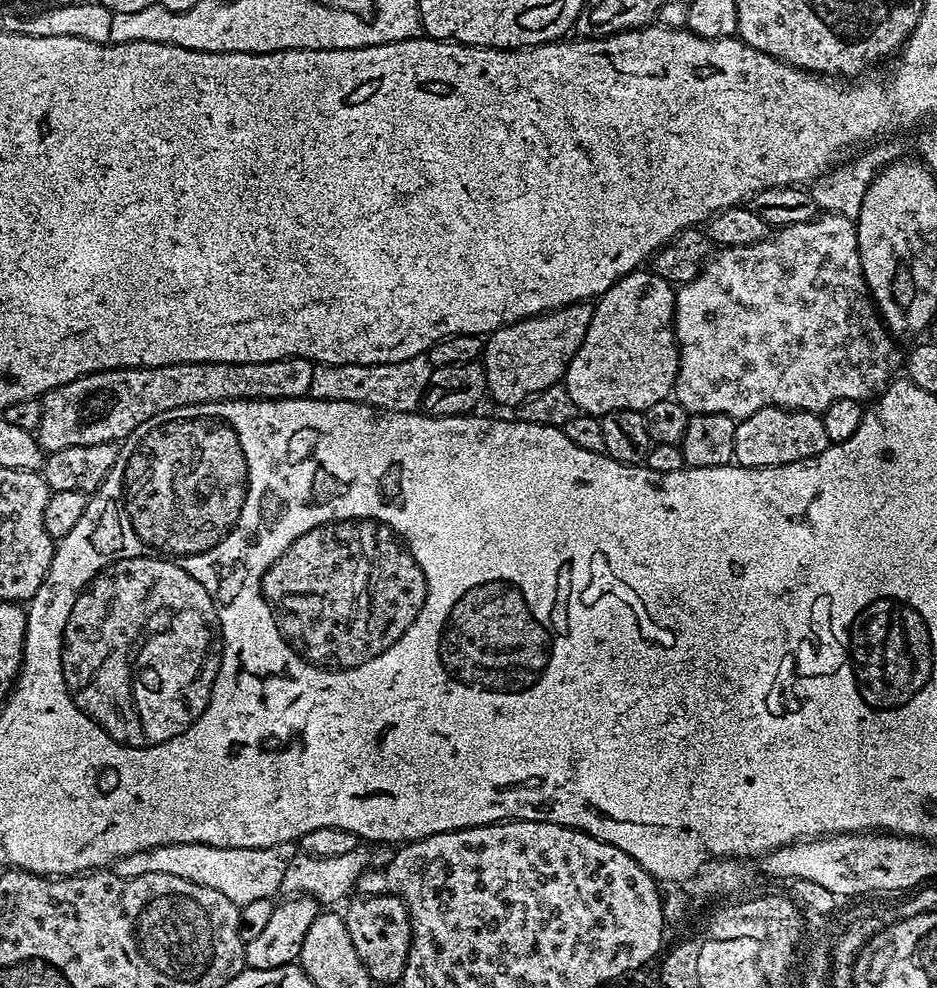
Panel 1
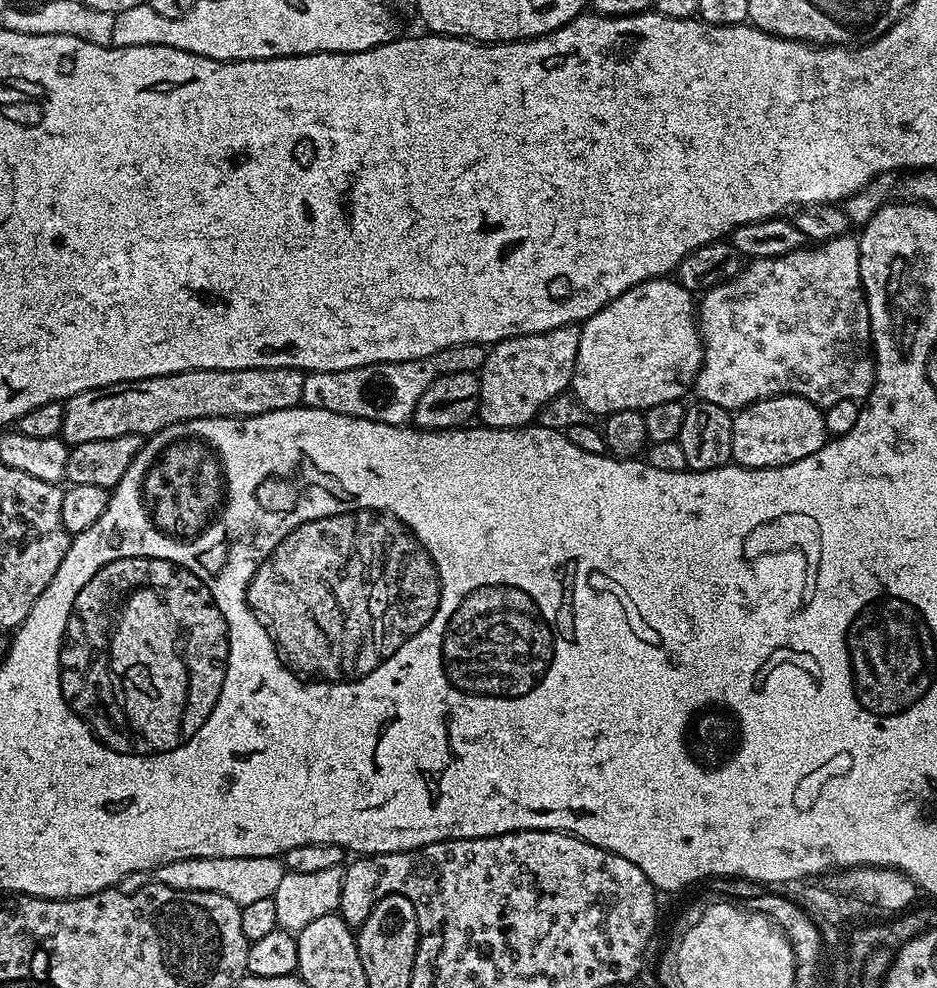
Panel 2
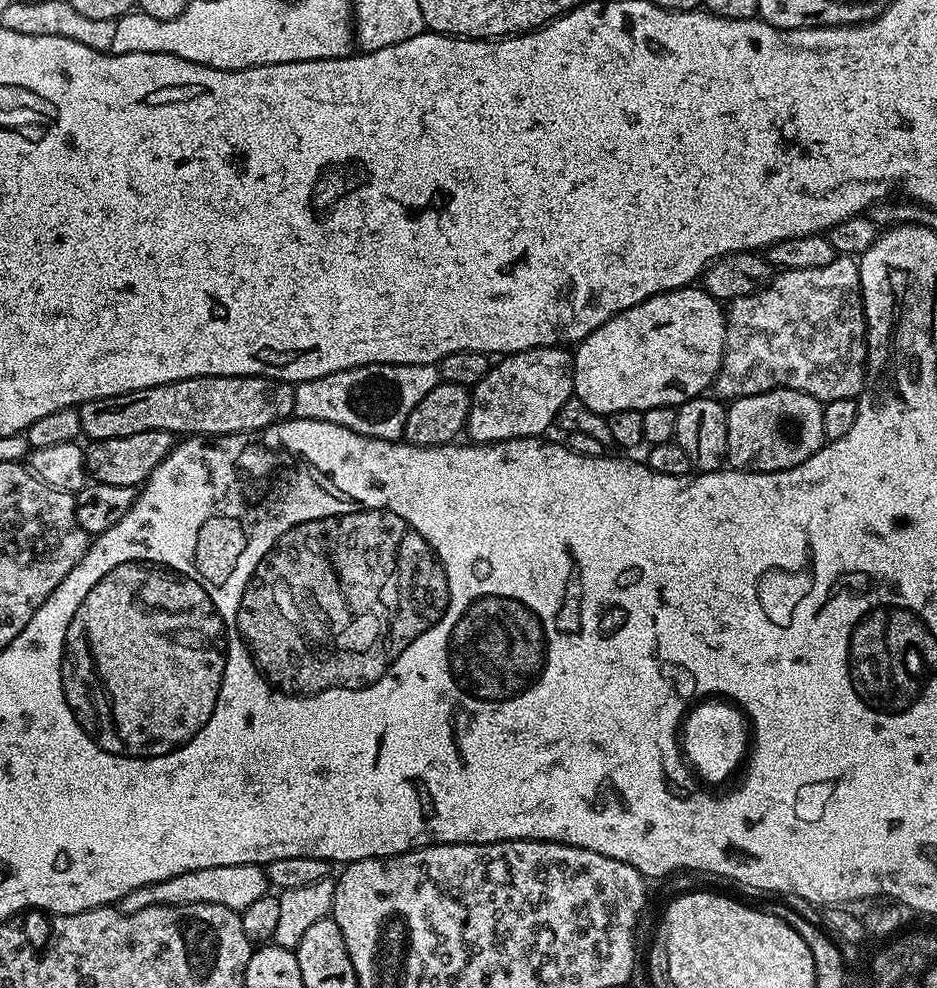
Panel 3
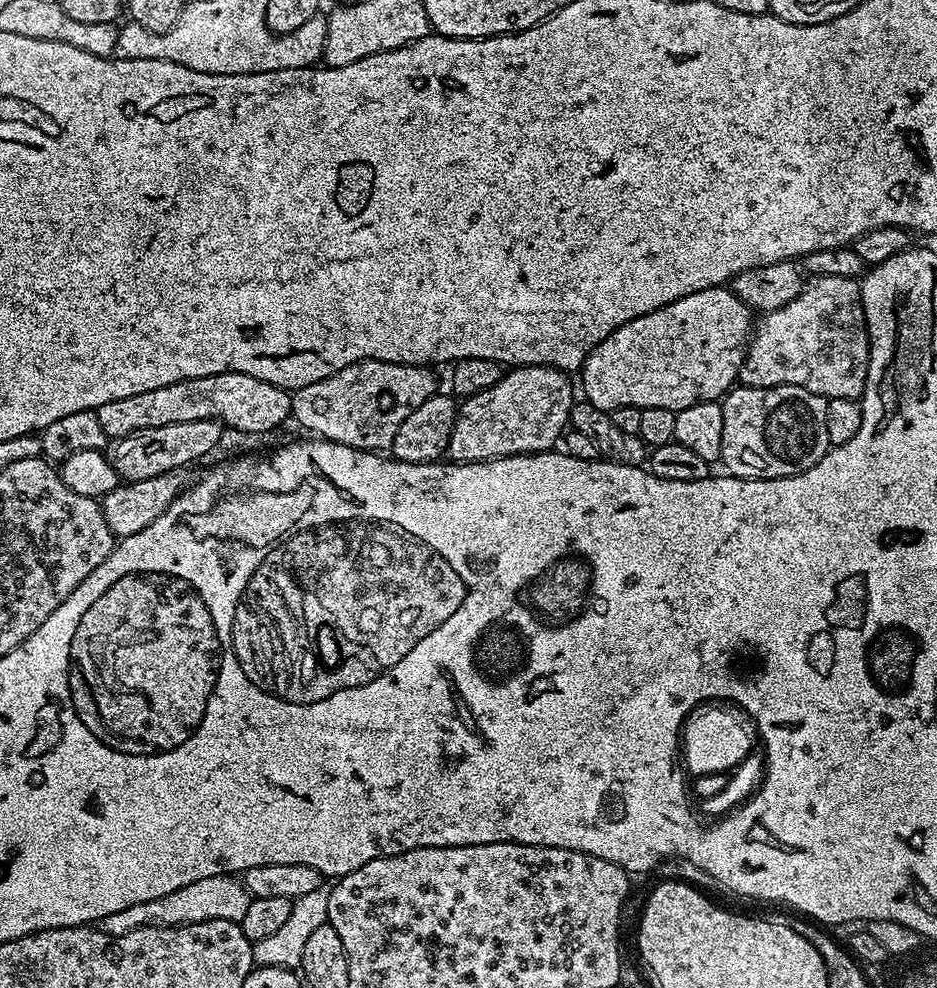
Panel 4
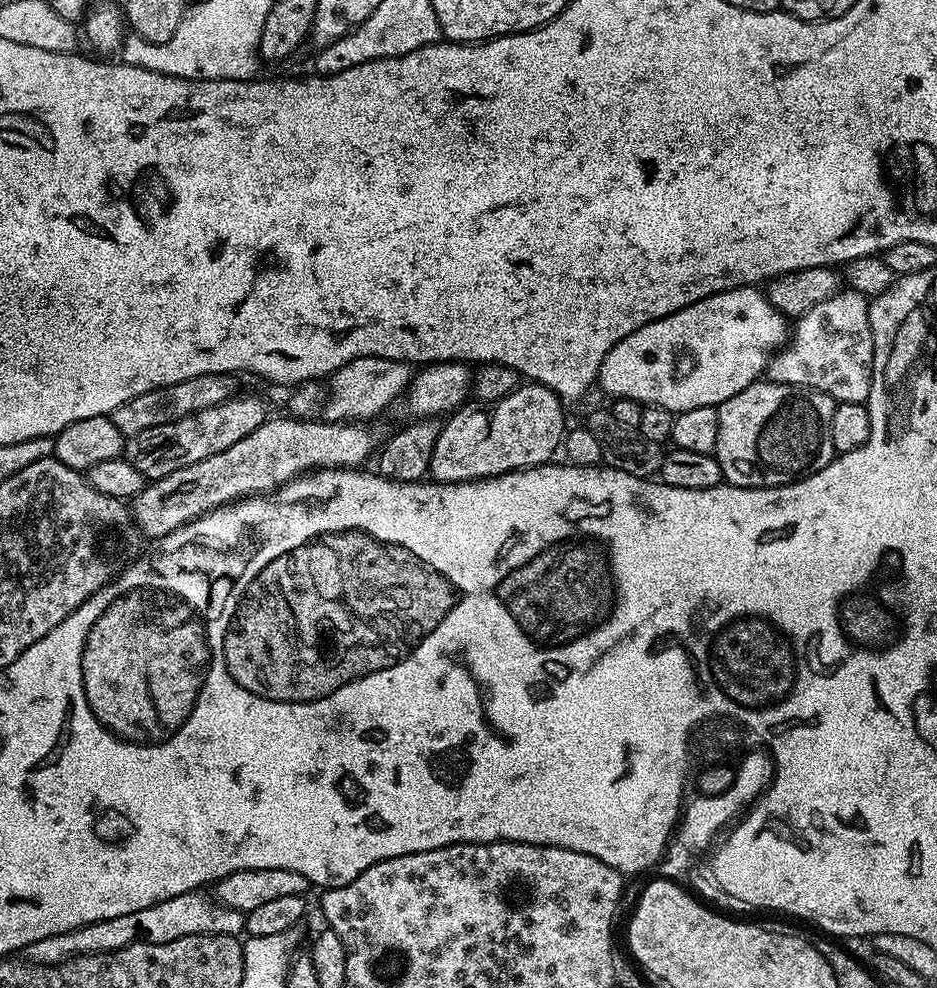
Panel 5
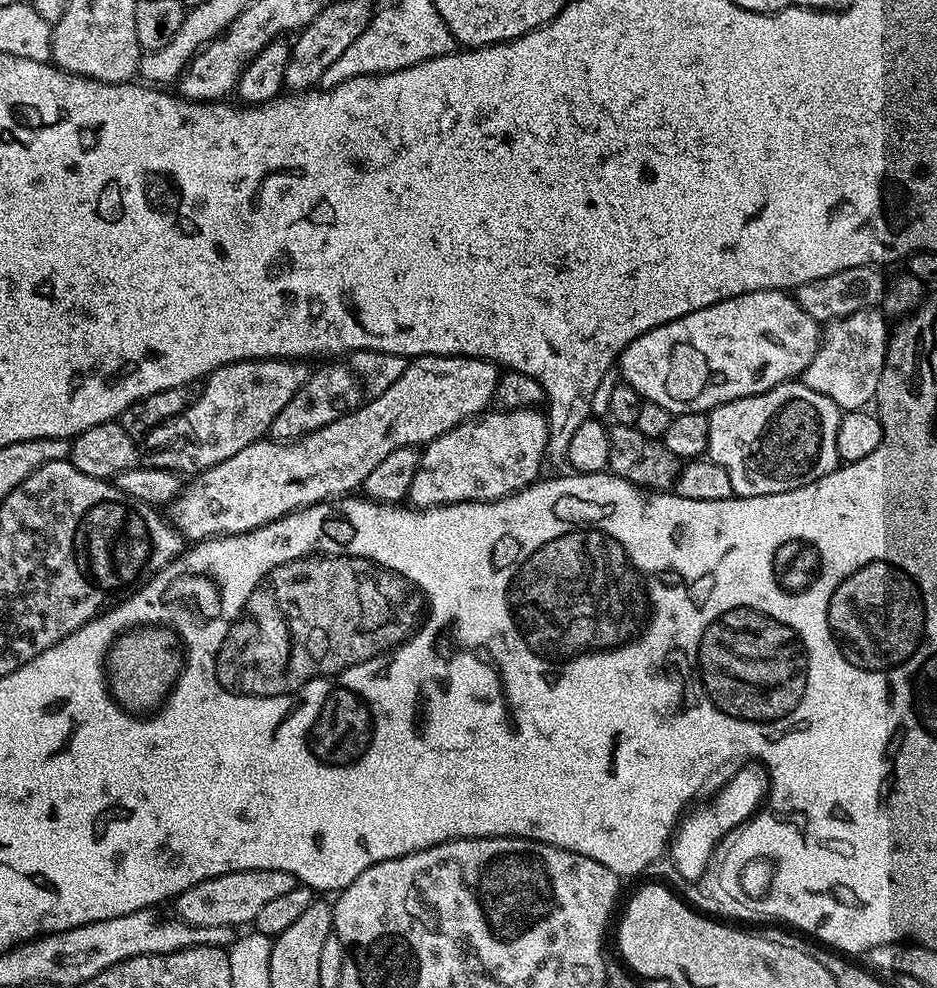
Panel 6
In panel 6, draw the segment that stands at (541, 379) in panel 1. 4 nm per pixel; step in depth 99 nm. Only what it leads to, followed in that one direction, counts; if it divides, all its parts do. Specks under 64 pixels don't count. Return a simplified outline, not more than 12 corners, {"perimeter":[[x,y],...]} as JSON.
{"perimeter":[[540,408],[485,411],[423,445],[407,503],[536,483]]}

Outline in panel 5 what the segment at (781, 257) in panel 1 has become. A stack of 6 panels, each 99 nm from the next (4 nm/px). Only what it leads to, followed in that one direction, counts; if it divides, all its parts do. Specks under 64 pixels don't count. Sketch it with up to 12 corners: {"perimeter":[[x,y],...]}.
{"perimeter":[[842,290],[799,316],[773,384],[865,403],[869,297]]}

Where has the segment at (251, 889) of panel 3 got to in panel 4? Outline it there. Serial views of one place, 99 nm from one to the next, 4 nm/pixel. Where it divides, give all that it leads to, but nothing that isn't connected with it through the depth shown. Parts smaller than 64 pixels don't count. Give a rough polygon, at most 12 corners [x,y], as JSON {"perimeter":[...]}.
{"perimeter":[[235,875],[198,878],[102,921],[108,936],[147,924],[238,922],[254,897]]}

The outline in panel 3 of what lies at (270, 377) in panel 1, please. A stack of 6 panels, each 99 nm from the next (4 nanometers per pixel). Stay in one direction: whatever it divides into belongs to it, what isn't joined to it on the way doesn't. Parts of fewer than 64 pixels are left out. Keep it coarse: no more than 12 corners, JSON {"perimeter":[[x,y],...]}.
{"perimeter":[[203,376],[79,405],[89,441],[289,419],[295,387]]}

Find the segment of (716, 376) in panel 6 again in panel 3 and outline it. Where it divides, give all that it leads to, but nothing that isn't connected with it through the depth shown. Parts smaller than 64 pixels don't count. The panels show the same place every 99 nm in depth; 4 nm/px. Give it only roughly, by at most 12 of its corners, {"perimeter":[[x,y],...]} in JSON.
{"perimeter":[[700,286],[622,310],[575,345],[590,410],[705,395],[728,318]]}

